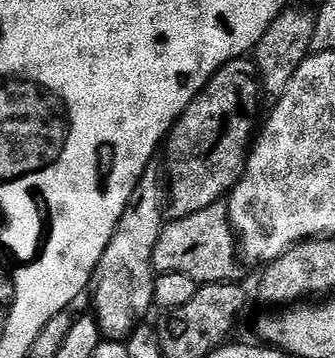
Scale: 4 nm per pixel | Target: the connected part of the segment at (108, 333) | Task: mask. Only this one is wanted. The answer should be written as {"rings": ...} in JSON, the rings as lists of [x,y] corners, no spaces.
{"rings":[[[154,158],[141,180],[135,186],[103,258],[99,258],[95,273],[92,315],[95,317],[105,340],[128,341],[136,328],[142,327],[145,315],[154,311],[153,295],[157,276],[153,271],[155,242],[159,242],[161,229],[167,223],[167,212],[163,207],[163,164]]]}

